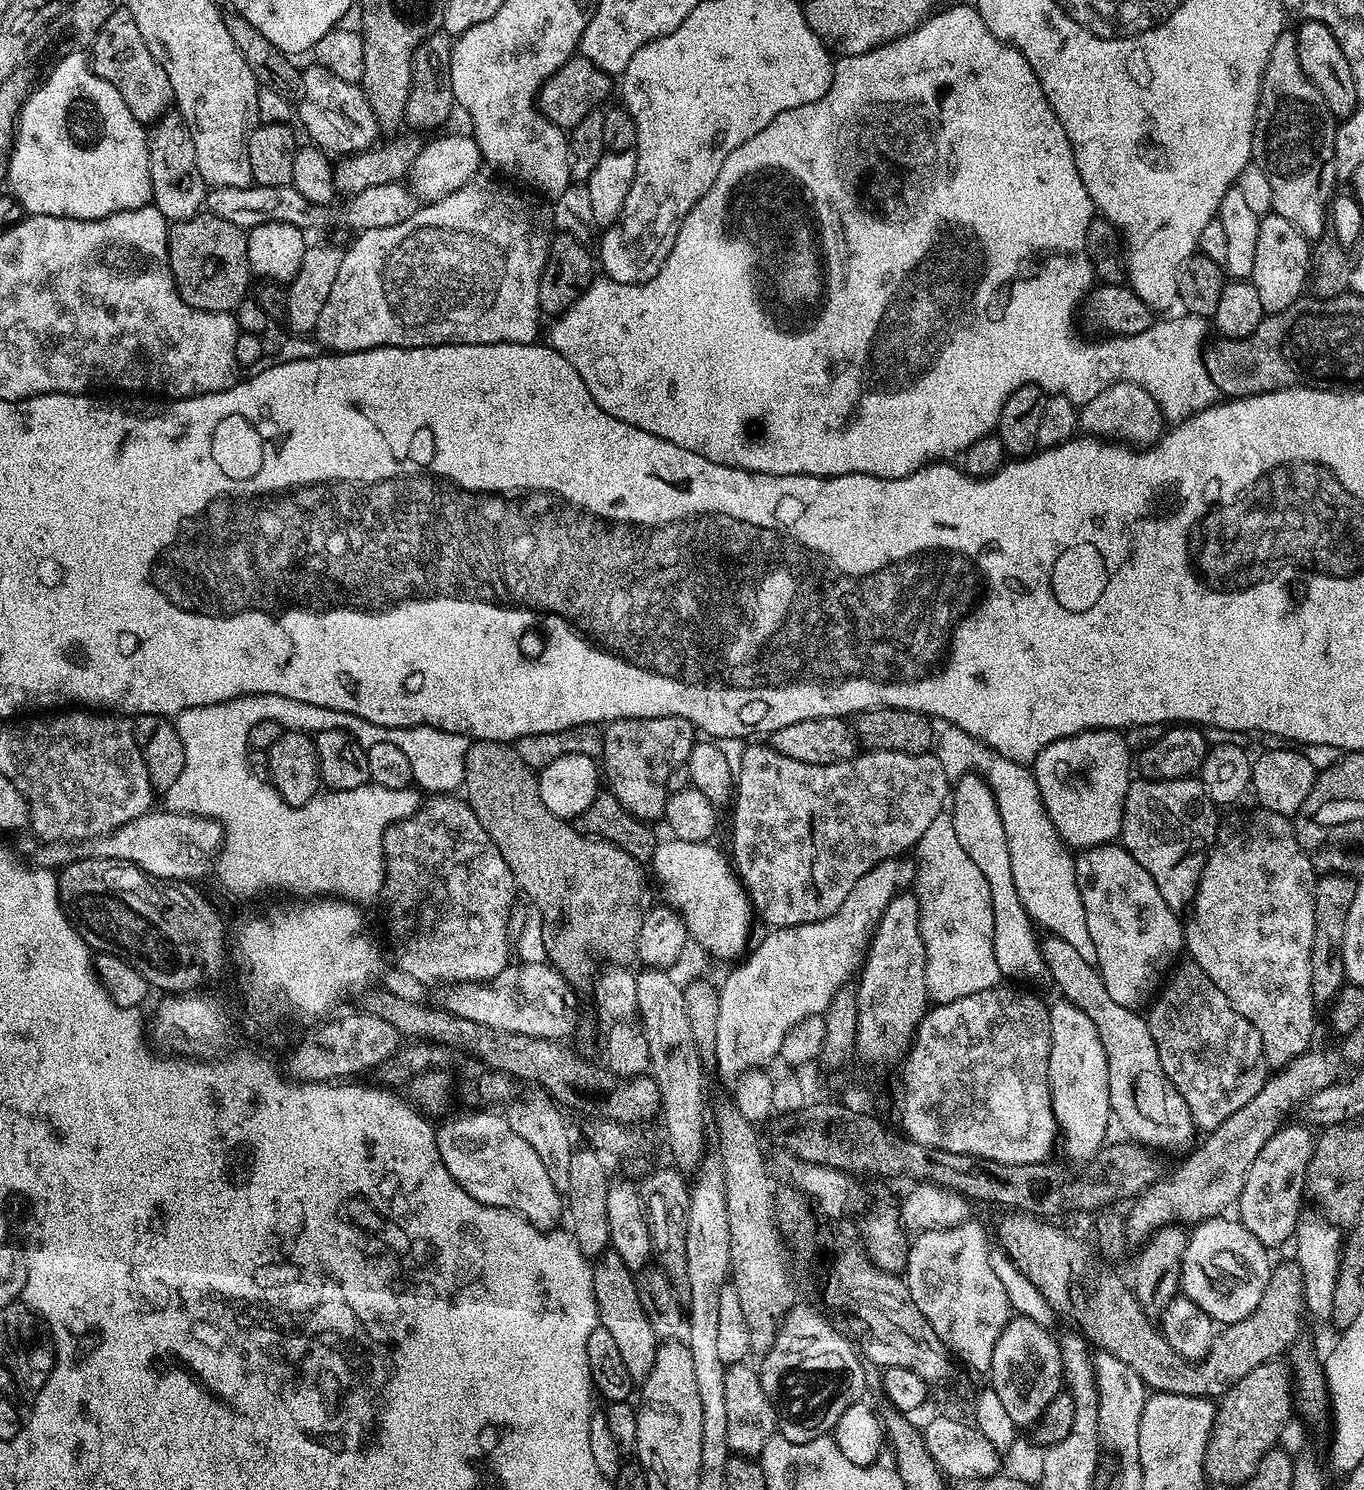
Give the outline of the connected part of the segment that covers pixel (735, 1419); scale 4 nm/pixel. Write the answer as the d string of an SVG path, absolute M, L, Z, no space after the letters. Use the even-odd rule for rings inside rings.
M748 1362L729 1364L723 1371L724 1377L720 1380L720 1396L724 1399L724 1440L728 1443L729 1449L727 1451L737 1456L759 1457L761 1450L766 1446L766 1442L770 1442L770 1438L777 1435L774 1406L762 1390L759 1371L755 1367L751 1368Z

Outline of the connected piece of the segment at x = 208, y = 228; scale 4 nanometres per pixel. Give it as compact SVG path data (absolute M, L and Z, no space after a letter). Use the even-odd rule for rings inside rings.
M197 214L188 220L178 220L169 228L172 229L166 239L166 263L181 298L198 310L235 313L244 295L247 292L249 295L254 280L246 258L247 231L237 230L234 222L226 222L226 218L211 214Z

